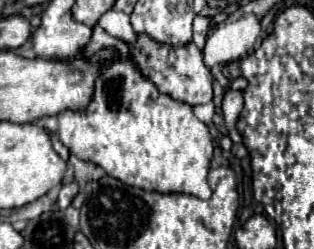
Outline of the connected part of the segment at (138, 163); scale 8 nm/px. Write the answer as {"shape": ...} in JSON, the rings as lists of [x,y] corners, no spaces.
{"shape":[[[96,25],[88,45],[76,57],[66,57],[60,61],[70,63],[80,57],[94,61],[96,53],[102,49],[112,49],[114,55],[112,59],[98,63],[92,101],[84,109],[64,109],[56,115],[56,133],[62,145],[78,159],[94,161],[108,175],[126,185],[160,193],[178,191],[200,199],[210,199],[212,189],[206,181],[212,159],[210,129],[192,113],[188,103],[160,93],[156,85],[142,75],[130,55],[130,43],[108,35],[100,25]]]}

